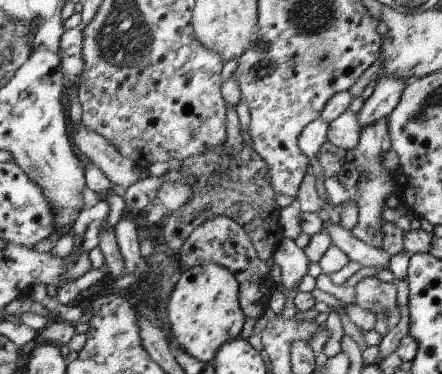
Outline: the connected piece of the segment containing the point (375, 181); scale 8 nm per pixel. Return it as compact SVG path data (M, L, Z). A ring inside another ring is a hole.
M380 120L374 125L363 128L357 146L349 149L346 155L360 172L360 179L355 186L356 188L352 191L352 197L358 208L358 223L352 229L352 233L365 244L378 249L383 248L384 242L382 228L385 221L381 214L383 214L383 208L386 208L385 200L395 192L394 182L391 180L389 171L386 170L383 162L386 152L392 148L386 120Z

